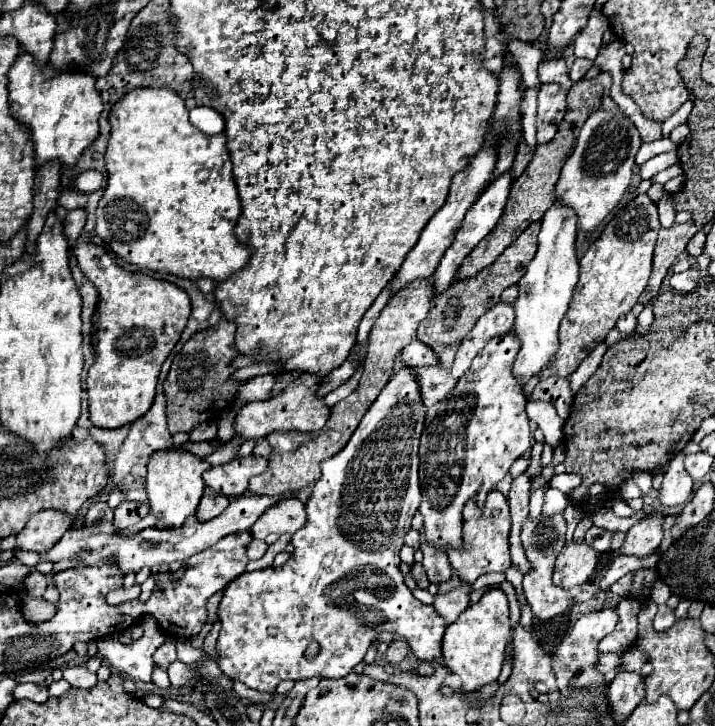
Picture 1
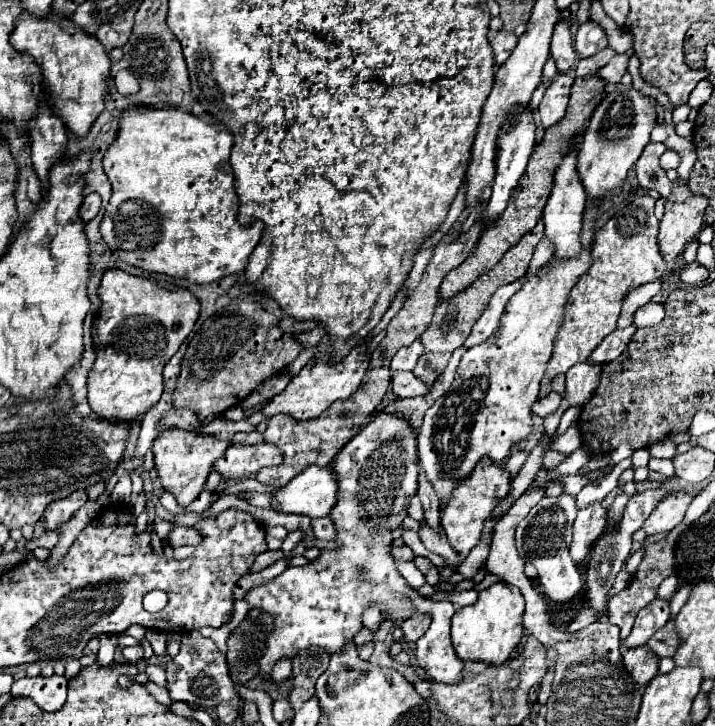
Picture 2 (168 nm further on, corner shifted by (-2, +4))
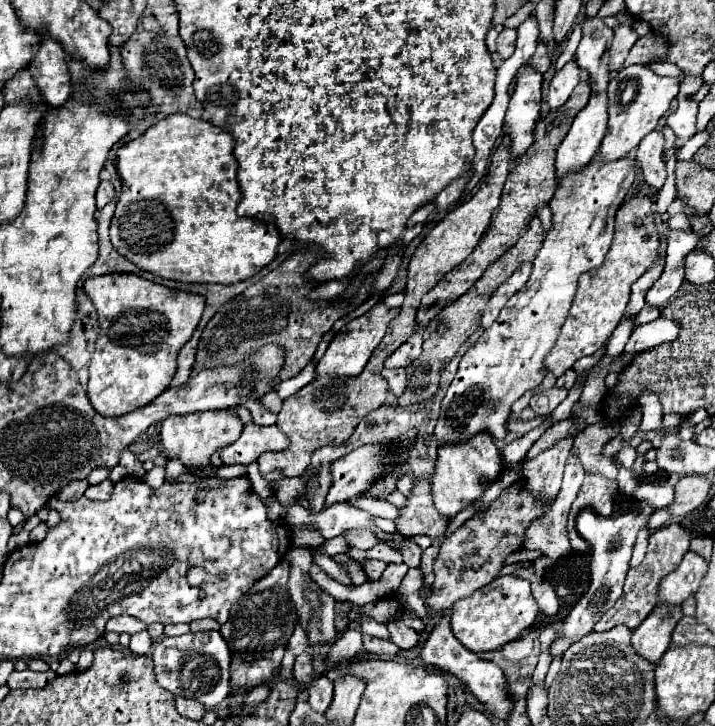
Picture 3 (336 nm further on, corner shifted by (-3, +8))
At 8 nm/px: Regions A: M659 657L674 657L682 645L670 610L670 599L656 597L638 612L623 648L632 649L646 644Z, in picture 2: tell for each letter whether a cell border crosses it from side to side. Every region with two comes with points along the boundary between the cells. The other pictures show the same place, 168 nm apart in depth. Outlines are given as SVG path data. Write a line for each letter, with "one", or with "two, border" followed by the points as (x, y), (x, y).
A: two, border (672, 619), (670, 618), (647, 642)

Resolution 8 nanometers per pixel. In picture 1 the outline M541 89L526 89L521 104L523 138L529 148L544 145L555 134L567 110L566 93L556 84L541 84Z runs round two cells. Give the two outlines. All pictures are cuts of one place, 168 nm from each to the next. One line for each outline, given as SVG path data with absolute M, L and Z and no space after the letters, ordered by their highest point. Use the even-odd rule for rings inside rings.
M541 84L538 90L537 131L538 145L544 145L555 134L567 110L566 93L556 84Z
M532 88L526 89L525 100L521 104L521 117L523 138L529 148L536 148L538 91Z

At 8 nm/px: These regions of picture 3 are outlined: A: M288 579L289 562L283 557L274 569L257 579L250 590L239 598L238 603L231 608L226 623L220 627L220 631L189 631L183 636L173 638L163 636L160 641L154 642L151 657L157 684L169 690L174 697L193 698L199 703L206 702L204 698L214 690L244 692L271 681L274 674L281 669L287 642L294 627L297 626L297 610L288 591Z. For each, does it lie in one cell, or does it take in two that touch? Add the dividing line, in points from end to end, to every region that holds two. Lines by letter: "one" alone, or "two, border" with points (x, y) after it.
A: two, border (219, 631), (230, 653), (230, 665), (228, 668), (228, 686), (230, 689)

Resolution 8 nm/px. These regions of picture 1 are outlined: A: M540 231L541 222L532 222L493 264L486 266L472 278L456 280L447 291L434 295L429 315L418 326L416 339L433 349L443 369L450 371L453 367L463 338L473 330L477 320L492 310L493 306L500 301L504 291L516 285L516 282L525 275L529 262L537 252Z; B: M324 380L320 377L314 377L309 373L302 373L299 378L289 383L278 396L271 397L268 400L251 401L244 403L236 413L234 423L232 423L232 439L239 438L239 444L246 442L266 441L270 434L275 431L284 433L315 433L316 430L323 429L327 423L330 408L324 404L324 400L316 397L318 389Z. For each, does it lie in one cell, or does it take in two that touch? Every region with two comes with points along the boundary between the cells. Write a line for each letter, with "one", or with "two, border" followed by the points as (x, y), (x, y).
A: one
B: one

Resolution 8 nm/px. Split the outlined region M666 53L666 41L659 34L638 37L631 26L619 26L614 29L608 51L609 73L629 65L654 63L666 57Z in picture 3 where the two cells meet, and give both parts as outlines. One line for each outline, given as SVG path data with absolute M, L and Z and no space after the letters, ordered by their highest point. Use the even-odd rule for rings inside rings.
M619 26L614 29L612 43L608 51L609 73L613 74L623 68L625 58L638 36L631 26Z
M650 33L639 37L637 43L633 44L632 49L629 50L628 56L625 58L623 67L654 63L666 57L666 53L666 41L664 38L659 34Z

